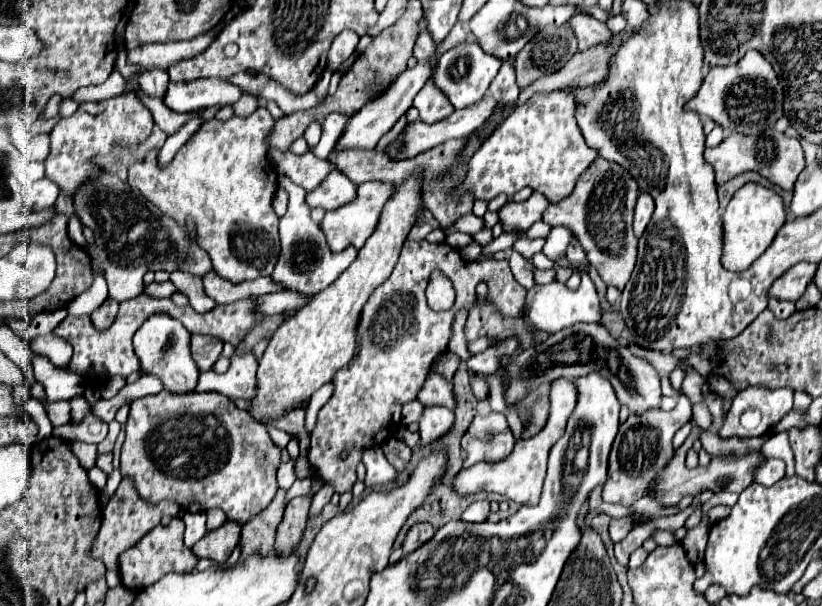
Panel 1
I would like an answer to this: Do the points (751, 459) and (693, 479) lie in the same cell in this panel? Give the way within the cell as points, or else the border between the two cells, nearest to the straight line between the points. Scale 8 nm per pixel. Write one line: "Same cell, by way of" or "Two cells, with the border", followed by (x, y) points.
Same cell, by way of (721, 468)

